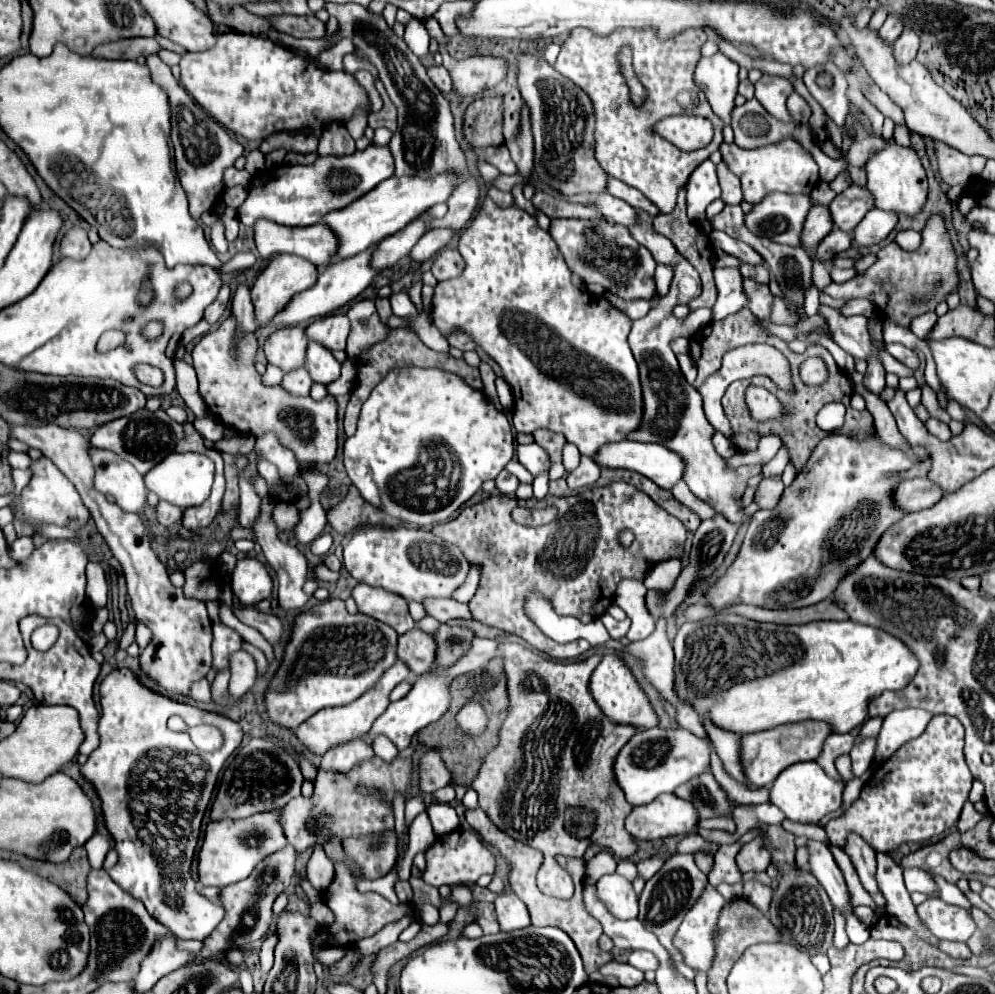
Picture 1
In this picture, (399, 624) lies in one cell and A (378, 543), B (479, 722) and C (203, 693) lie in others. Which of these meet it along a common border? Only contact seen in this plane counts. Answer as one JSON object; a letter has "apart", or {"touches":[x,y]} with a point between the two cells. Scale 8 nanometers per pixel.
{"A":{"touches":[384,590]},"B":"apart","C":"apart"}

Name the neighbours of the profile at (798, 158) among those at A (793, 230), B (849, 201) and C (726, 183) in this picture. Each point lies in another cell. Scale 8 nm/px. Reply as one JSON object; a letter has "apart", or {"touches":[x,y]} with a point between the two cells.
{"A":{"touches":[780,192]},"B":"apart","C":{"touches":[736,176]}}

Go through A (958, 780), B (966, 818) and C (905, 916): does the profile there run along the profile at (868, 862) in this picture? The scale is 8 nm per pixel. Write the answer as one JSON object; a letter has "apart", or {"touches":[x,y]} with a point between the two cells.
{"A":{"touches":[860,836]},"B":"apart","C":{"touches":[876,882]}}

